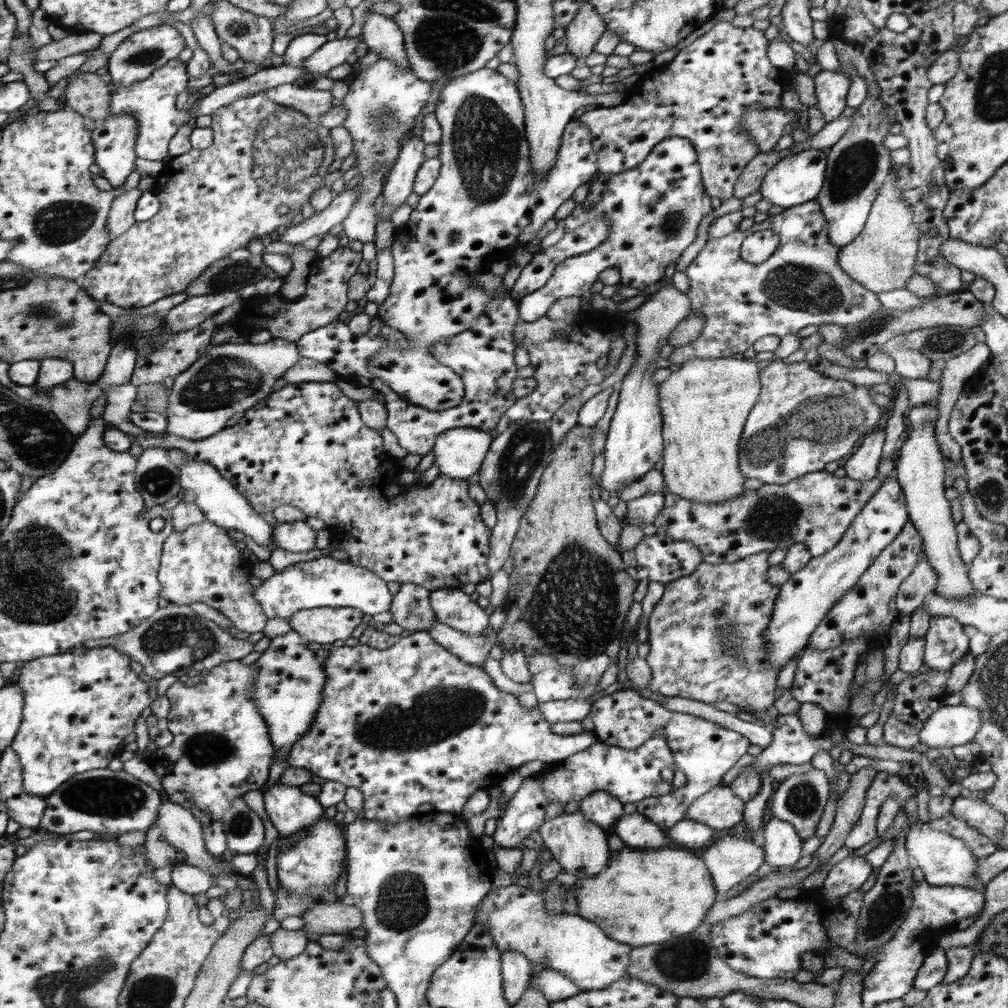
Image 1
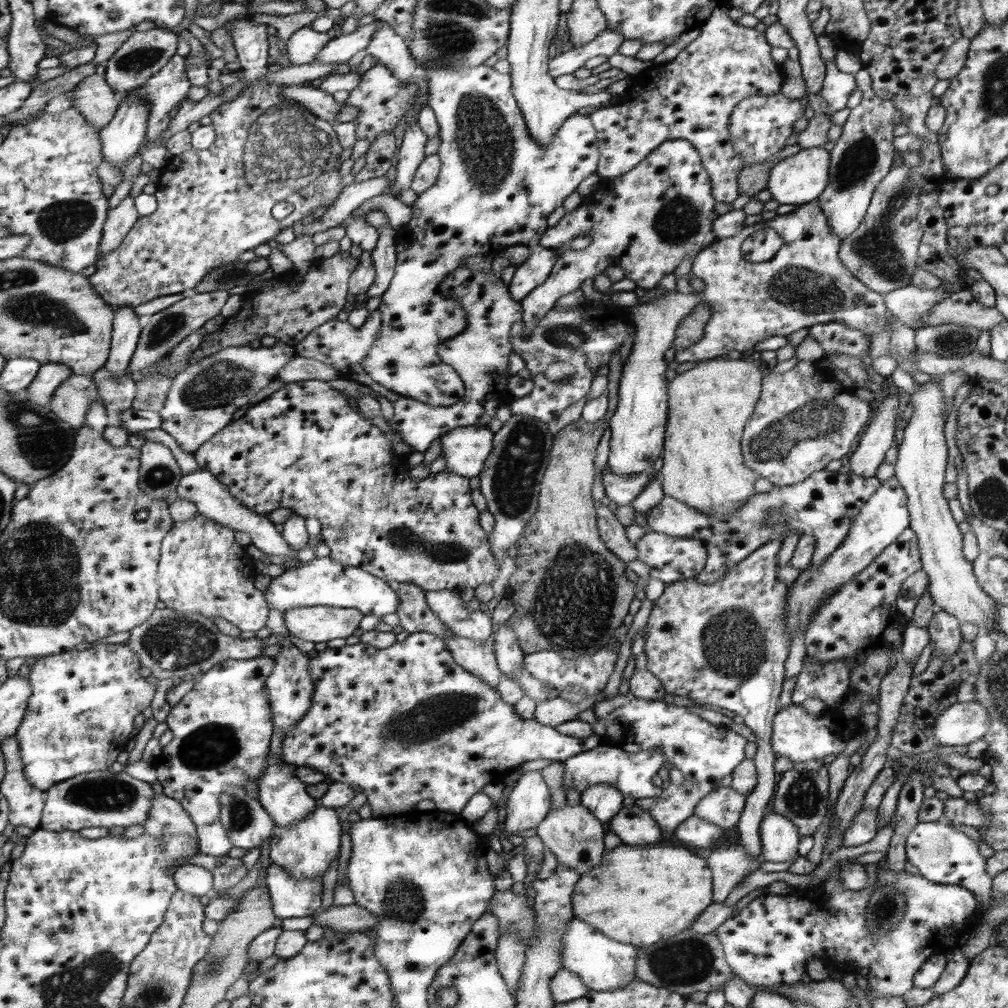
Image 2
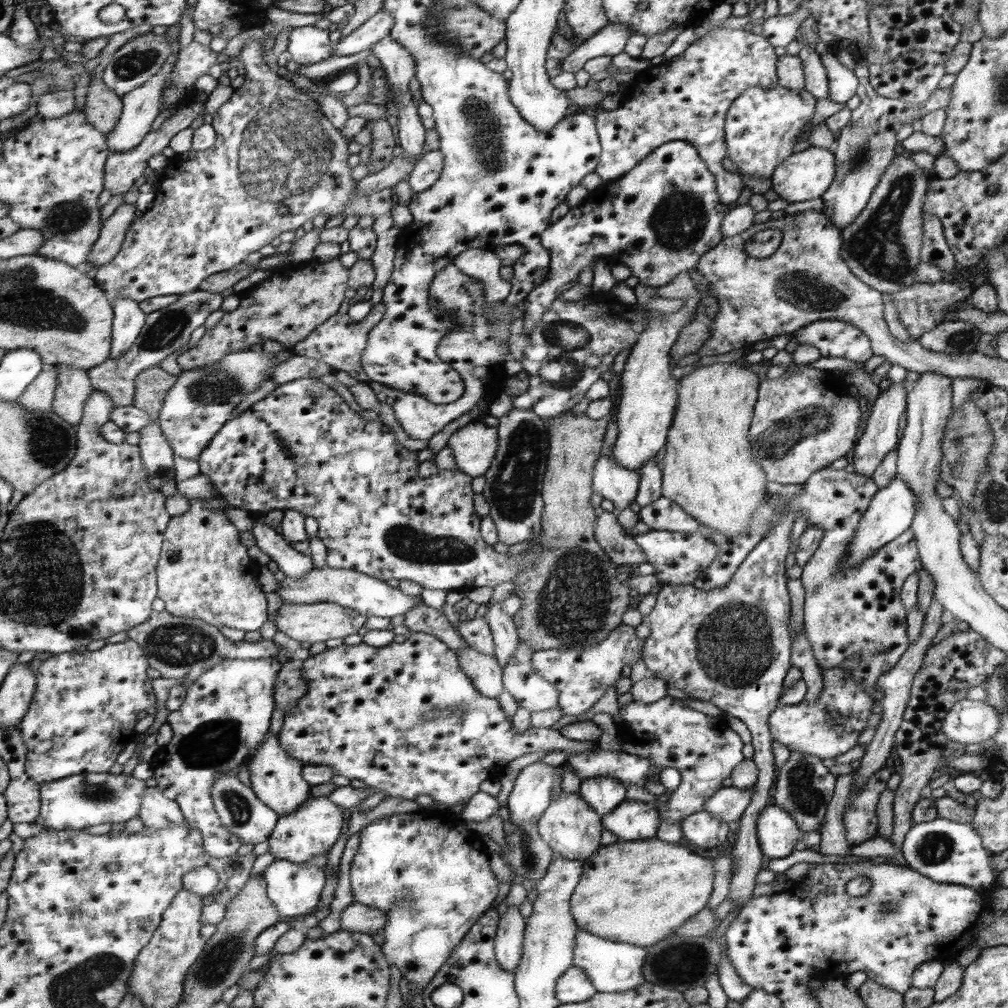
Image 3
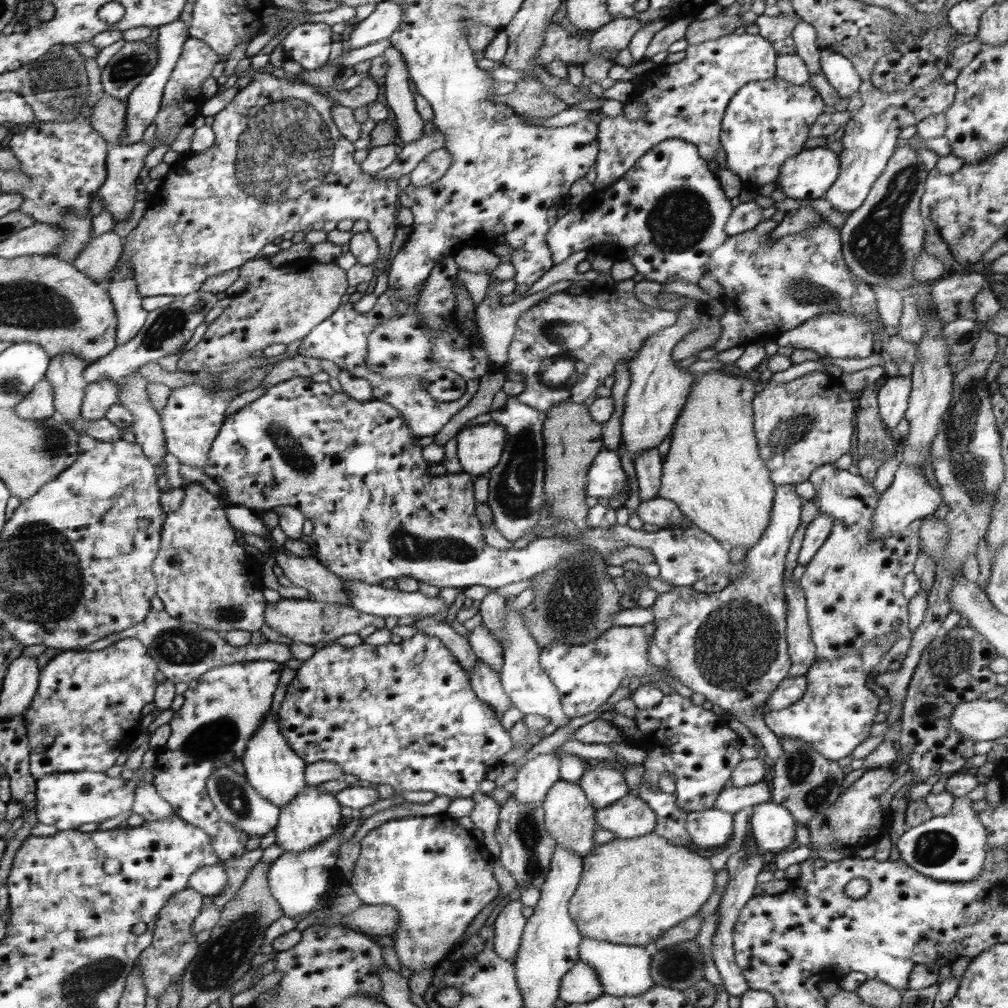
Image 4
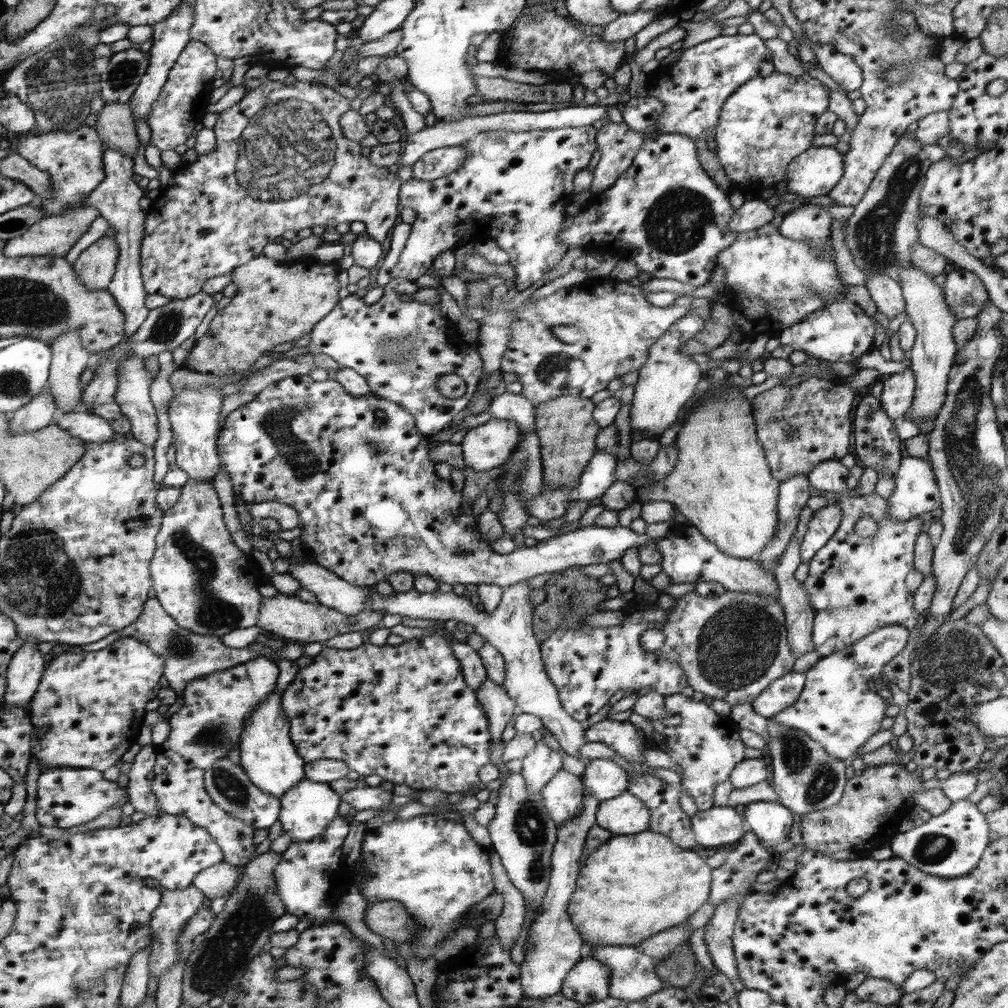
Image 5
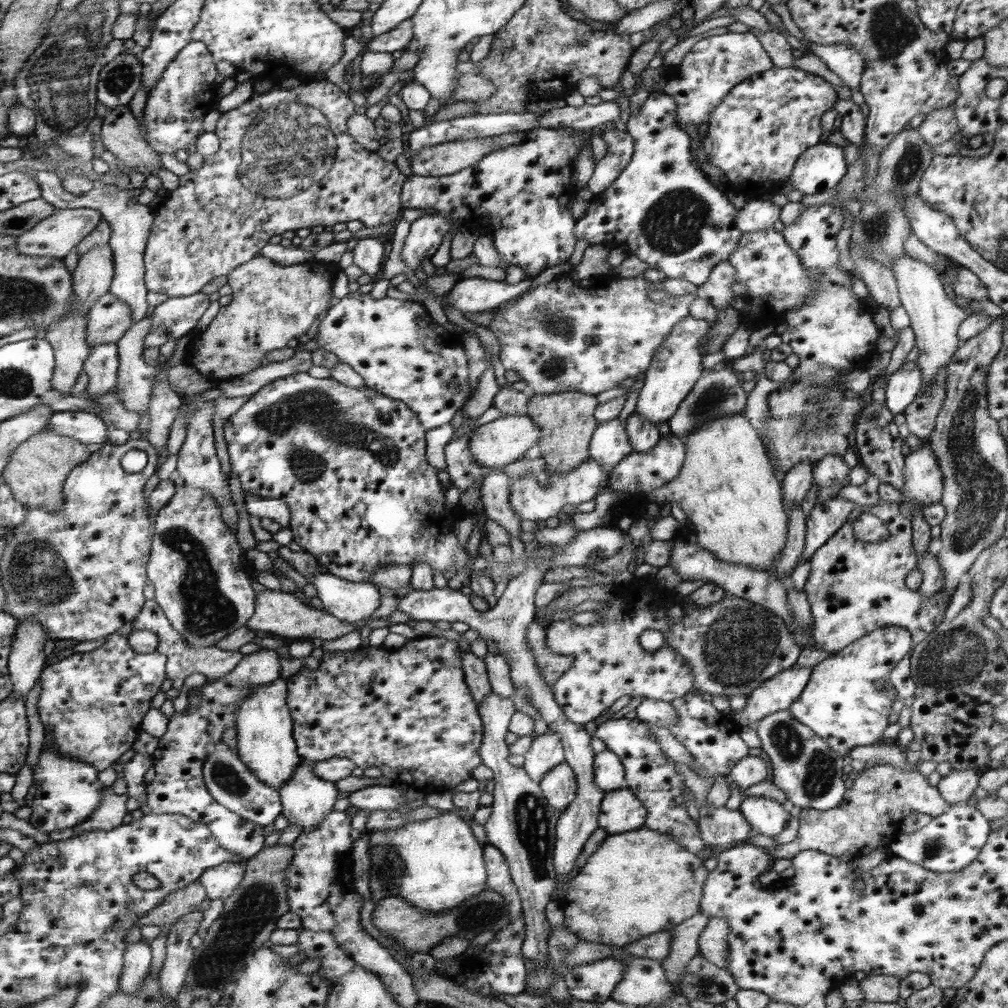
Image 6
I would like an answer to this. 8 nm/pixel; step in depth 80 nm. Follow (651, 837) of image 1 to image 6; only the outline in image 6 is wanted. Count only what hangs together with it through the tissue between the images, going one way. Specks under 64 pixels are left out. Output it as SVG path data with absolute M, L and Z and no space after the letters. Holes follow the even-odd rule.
M626 786L603 796L597 823L599 828L613 835L644 828L646 817L646 807Z

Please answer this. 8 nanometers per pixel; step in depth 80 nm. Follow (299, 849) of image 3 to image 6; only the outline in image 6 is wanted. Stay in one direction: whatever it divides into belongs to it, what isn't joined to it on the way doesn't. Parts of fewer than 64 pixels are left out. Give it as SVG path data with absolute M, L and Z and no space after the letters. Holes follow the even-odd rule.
M302 758L296 774L285 786L279 788L281 804L284 806L282 815L286 816L291 824L301 827L301 833L314 832L318 824L326 819L326 816L334 811L334 802L338 800L338 791L334 781L328 782L313 771L313 763Z

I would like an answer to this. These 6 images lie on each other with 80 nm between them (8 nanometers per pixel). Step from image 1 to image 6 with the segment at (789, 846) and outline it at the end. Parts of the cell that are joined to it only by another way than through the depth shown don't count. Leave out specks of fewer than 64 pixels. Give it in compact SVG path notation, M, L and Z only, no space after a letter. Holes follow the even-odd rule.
M747 796L742 800L739 811L751 824L753 833L773 838L788 826L790 812L787 805L761 796Z

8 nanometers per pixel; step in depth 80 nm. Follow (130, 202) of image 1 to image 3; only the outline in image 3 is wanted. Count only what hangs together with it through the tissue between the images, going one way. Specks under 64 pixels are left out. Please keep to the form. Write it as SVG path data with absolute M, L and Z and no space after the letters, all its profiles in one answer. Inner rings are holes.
M122 203L108 220L102 223L101 234L85 262L77 266L79 270L85 272L88 266L101 268L121 252L126 231L134 216L134 210L132 205Z

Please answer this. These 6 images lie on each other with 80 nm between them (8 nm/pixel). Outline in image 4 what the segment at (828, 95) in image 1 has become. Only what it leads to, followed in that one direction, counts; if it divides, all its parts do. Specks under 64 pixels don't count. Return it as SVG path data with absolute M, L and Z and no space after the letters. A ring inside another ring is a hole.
M821 48L819 54L821 72L842 98L854 95L862 84L852 61L833 50Z

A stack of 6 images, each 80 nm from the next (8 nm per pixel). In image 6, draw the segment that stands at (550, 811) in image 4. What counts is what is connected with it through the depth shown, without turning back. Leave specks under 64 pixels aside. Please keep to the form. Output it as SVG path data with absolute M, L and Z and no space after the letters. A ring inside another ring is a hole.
M564 762L551 768L539 782L546 802L554 807L558 814L575 799L576 779L571 766Z

